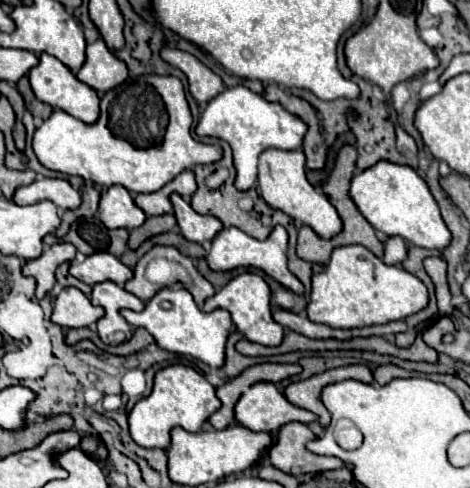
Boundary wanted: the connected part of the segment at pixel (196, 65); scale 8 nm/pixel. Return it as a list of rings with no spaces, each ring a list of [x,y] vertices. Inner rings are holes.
[[[162,48],[160,58],[176,68],[180,68],[190,84],[190,94],[196,102],[208,102],[216,94],[224,90],[224,84],[218,74],[214,74],[210,68],[206,68],[200,60],[196,60],[192,54],[182,52],[178,48]]]

